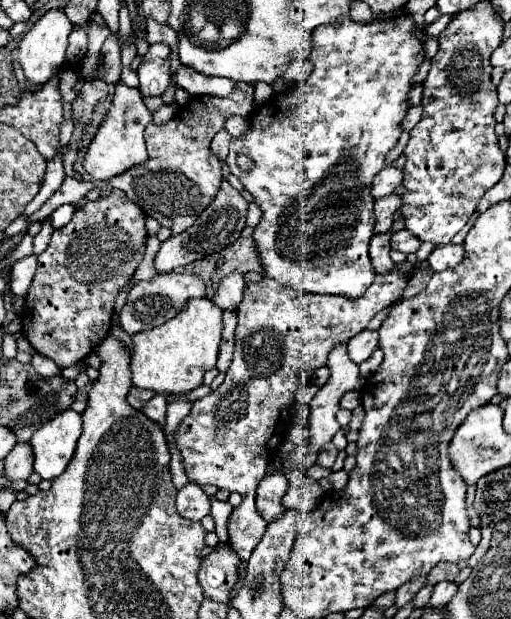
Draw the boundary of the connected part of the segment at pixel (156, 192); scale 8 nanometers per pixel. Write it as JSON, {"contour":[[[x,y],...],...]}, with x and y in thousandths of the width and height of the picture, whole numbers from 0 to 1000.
{"contour":[[[464,136],[456,149],[440,158],[429,155],[382,155],[323,200],[292,200],[284,207],[284,233],[292,255],[252,278],[221,284],[213,297],[229,307],[241,307],[288,349],[303,352],[315,365],[339,372],[339,378],[362,375],[382,349],[413,330],[425,307],[432,304],[436,278],[425,252],[413,249],[413,223],[440,207],[440,194],[456,184],[483,187],[495,171],[495,139]]]}

